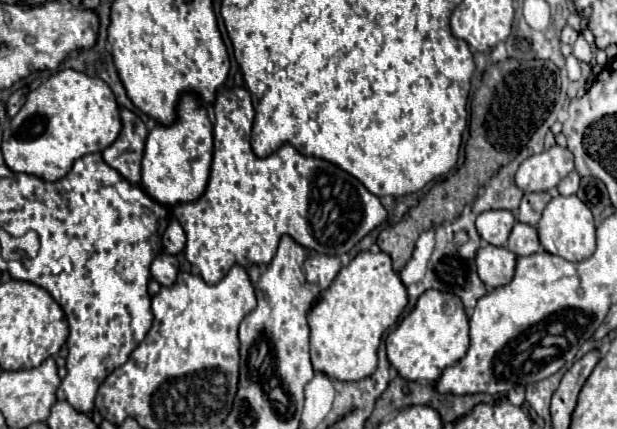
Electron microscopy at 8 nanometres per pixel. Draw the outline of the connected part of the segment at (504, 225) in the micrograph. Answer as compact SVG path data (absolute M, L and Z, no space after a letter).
M487 210L477 216L477 232L487 244L505 246L515 222L509 210Z

